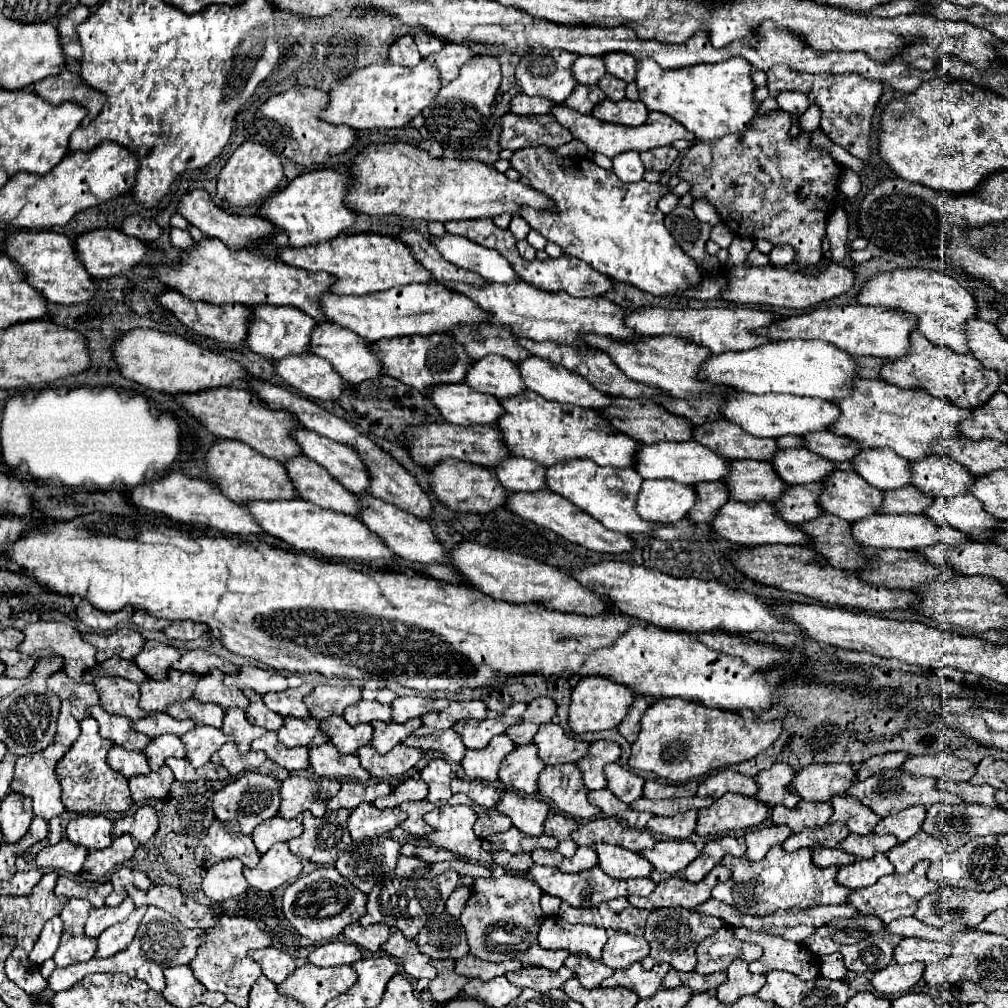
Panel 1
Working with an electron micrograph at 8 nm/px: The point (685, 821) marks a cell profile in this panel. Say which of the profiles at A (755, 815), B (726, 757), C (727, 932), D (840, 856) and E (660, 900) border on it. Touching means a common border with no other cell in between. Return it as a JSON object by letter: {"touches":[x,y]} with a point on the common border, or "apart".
{"A":{"touches":[696,821]},"B":"apart","C":"apart","D":"apart","E":"apart"}

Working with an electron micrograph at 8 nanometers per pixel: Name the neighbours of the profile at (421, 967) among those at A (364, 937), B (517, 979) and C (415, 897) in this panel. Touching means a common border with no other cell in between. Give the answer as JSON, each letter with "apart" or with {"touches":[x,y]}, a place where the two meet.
{"A":{"touches":[385,941]},"B":"apart","C":{"touches":[403,934]}}

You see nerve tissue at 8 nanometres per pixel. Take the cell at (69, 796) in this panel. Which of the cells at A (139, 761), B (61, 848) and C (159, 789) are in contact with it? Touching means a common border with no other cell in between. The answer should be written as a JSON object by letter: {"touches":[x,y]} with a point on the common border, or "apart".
{"A":{"touches":[113,768]},"B":"apart","C":{"touches":[130,791]}}

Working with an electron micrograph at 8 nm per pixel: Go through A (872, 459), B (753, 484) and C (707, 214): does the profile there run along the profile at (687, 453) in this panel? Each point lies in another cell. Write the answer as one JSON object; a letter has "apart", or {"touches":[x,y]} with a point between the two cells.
{"A":"apart","B":{"touches":[728,472]},"C":"apart"}

